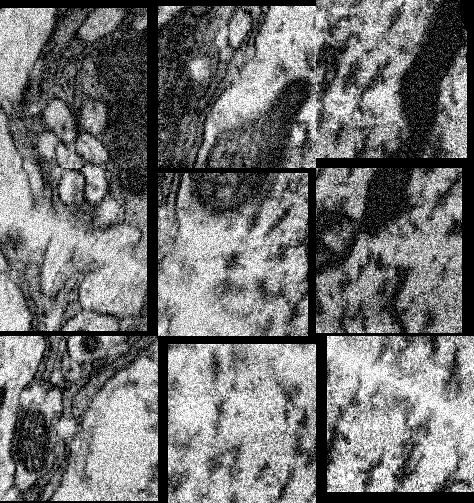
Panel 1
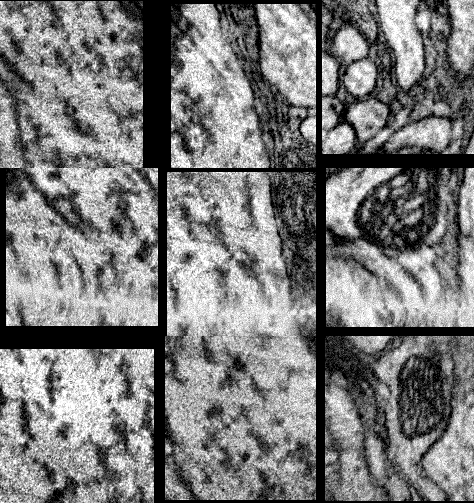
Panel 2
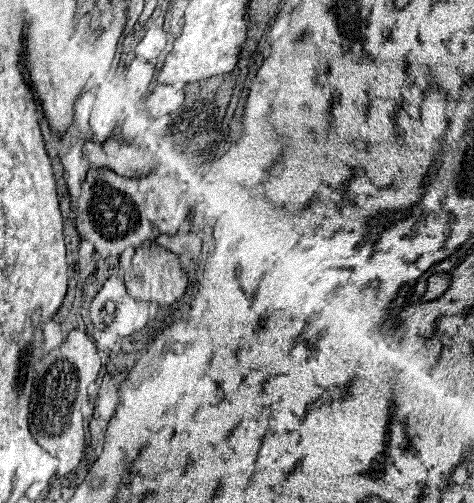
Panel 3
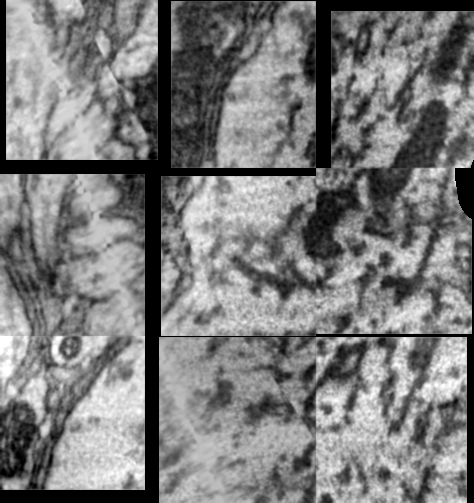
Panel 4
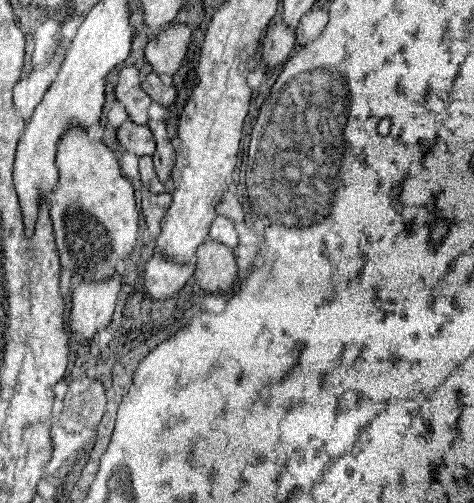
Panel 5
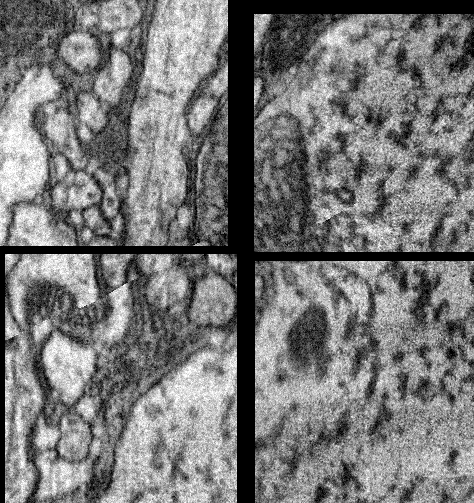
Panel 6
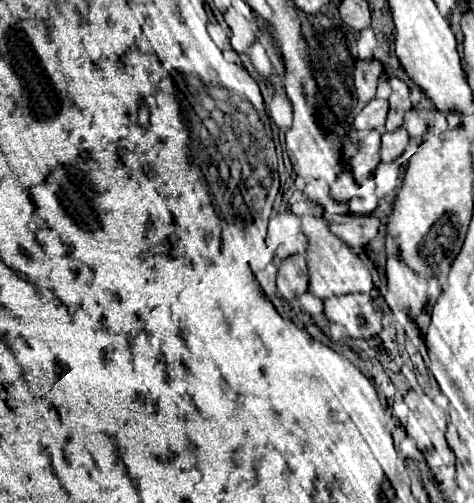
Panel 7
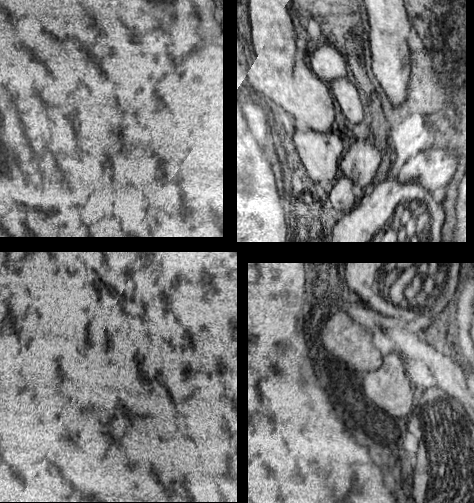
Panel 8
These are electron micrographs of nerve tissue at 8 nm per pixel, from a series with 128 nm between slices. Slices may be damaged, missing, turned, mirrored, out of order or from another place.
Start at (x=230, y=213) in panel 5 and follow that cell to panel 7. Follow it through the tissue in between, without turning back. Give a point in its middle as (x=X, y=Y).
(x=304, y=208)

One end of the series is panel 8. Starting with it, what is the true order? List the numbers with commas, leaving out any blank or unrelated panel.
8, 2, 3, 4, 1, 7, 5, 6

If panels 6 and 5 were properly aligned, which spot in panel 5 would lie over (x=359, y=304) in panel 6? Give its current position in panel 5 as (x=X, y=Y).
(x=359, y=278)

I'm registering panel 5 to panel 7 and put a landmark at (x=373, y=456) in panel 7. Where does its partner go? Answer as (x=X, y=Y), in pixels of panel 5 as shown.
(x=137, y=435)

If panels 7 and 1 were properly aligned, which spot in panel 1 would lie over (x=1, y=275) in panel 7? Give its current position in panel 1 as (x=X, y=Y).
(x=452, y=280)

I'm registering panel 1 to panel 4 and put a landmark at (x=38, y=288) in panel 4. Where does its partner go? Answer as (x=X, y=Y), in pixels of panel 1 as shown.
(x=43, y=270)

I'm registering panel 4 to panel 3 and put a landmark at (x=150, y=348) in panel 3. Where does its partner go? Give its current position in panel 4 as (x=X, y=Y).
(x=103, y=382)

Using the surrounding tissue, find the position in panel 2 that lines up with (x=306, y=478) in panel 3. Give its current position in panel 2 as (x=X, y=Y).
(x=138, y=492)

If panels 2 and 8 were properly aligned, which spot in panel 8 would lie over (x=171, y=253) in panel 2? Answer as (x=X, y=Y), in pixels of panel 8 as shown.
(x=164, y=292)

